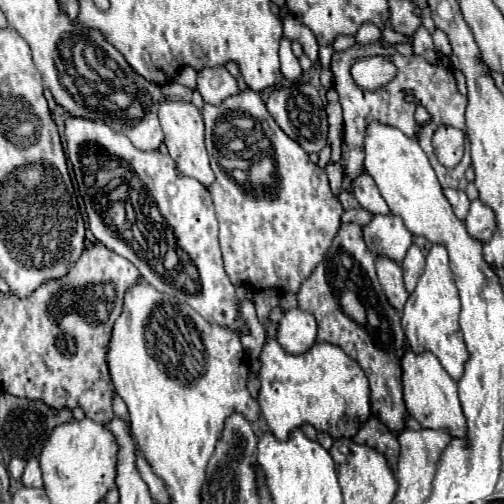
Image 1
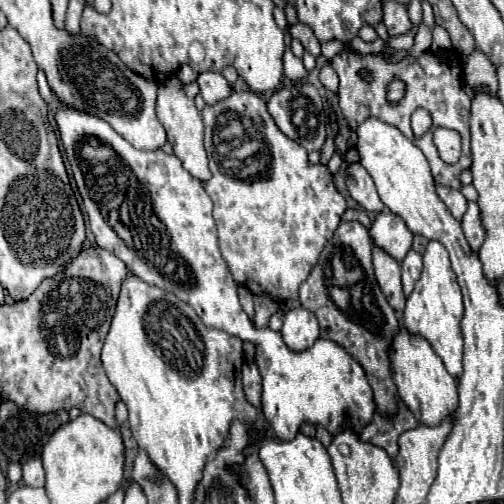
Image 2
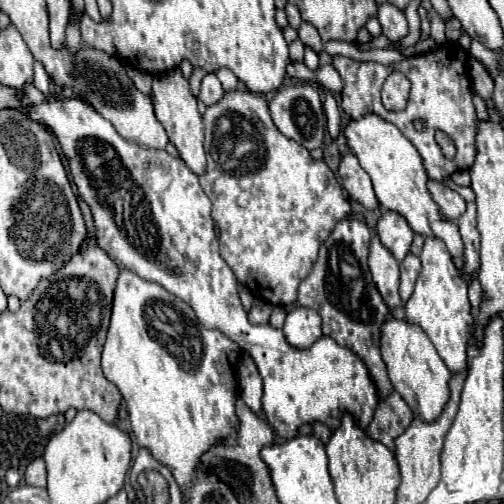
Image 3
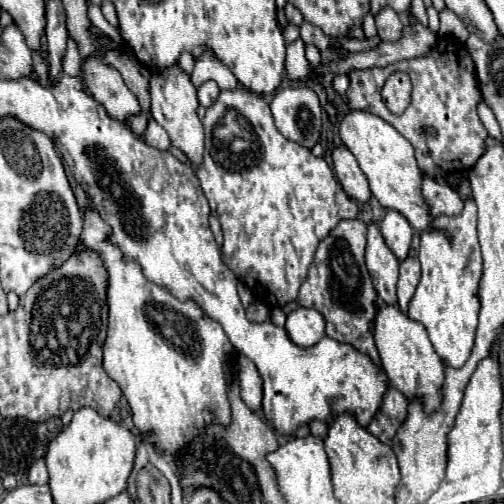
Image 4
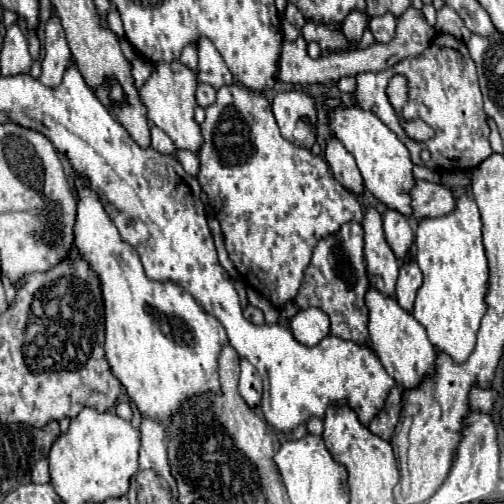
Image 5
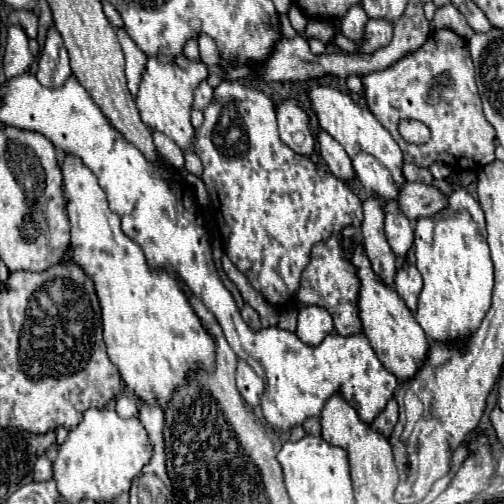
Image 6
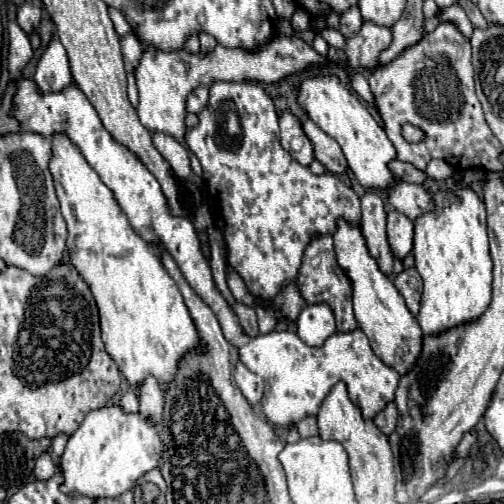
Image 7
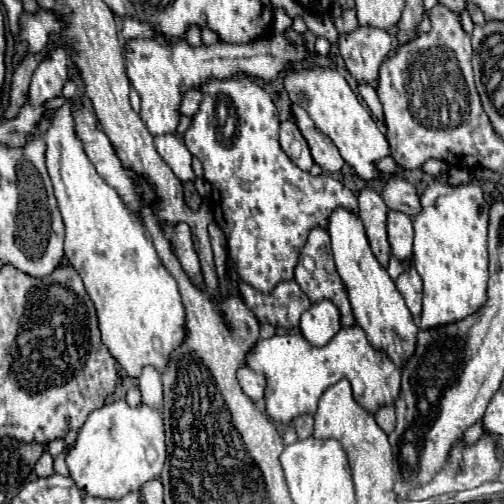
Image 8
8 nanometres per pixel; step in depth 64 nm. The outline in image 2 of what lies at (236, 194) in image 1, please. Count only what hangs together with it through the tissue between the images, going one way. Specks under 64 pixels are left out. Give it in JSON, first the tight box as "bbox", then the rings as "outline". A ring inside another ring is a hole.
{"bbox":[202,90,346,302],"outline":[[[252,90],[244,92],[232,92],[228,98],[220,100],[218,104],[206,106],[202,110],[204,126],[206,126],[206,138],[204,148],[208,152],[210,160],[210,172],[212,178],[206,180],[204,190],[214,202],[214,220],[218,226],[218,242],[222,250],[222,258],[226,260],[234,280],[240,286],[250,288],[252,294],[268,294],[276,302],[288,302],[298,298],[298,286],[308,278],[312,272],[324,244],[332,238],[334,230],[340,224],[342,214],[346,212],[346,200],[338,192],[334,178],[326,164],[310,164],[308,152],[296,144],[294,140],[286,138],[278,126],[274,124],[272,116],[266,110],[266,102]],[[234,138],[240,140],[256,140],[260,142],[260,148],[254,148],[254,164],[250,162],[242,166],[256,166],[252,168],[254,176],[238,176],[234,170],[226,170],[224,162],[230,158],[228,142]]]}

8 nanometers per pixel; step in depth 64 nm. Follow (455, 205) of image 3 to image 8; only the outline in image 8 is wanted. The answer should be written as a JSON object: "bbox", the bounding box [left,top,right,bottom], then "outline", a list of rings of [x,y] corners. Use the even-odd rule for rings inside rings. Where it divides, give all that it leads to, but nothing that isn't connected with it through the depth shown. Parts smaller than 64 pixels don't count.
{"bbox":[382,174,420,218],"outline":[[[396,174],[388,176],[388,180],[384,182],[382,198],[390,210],[404,212],[410,218],[414,218],[416,212],[420,212],[420,200],[414,186]]]}

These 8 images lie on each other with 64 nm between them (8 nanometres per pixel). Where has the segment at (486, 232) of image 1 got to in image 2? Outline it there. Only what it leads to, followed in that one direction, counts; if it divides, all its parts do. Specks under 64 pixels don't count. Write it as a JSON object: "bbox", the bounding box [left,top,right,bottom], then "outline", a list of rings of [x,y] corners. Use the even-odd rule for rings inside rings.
{"bbox":[460,202,484,252],"outline":[[[468,202],[468,210],[466,210],[466,214],[464,214],[462,222],[460,222],[462,230],[464,230],[464,236],[466,236],[472,252],[478,252],[480,246],[482,246],[482,242],[484,242],[484,230],[480,226],[478,212],[480,212],[478,204],[476,202]]]}

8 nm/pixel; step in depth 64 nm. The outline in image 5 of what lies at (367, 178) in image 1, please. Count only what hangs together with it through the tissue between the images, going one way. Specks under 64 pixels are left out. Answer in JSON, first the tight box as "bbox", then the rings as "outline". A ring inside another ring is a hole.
{"bbox":[324,138,362,194],"outline":[[[336,138],[326,140],[324,156],[326,156],[326,162],[328,162],[334,178],[340,180],[340,184],[344,184],[344,188],[348,188],[350,192],[360,194],[362,192],[362,176],[354,162],[354,156]]]}

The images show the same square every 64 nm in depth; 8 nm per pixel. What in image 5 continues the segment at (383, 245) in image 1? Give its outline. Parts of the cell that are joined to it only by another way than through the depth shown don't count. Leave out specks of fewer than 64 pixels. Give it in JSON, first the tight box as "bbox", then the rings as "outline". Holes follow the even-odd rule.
{"bbox":[384,210,414,258],"outline":[[[386,210],[386,214],[384,214],[384,234],[386,234],[386,242],[390,244],[392,252],[398,258],[404,258],[408,248],[414,242],[414,230],[410,226],[410,220],[396,210]]]}

